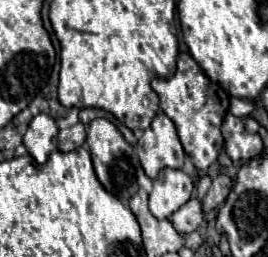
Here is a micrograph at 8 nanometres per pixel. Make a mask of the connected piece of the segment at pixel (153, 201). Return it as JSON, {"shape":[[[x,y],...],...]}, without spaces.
{"shape":[[[164,168],[154,180],[154,190],[150,194],[150,212],[158,220],[170,218],[192,198],[192,190],[194,184],[188,174],[184,174],[182,170]]]}

